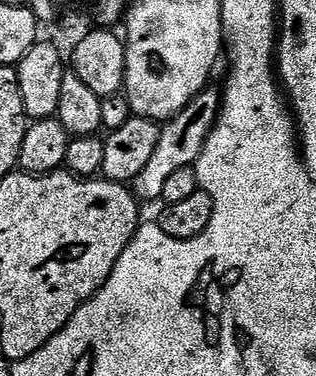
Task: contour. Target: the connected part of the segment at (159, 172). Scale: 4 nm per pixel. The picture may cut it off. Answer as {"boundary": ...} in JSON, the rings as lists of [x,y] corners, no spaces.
{"boundary":[[[209,87],[161,128],[158,147],[154,147],[154,155],[146,162],[146,167],[142,167],[142,175],[138,175],[134,182],[134,192],[141,202],[159,202],[166,191],[166,182],[170,180],[170,175],[174,175],[174,171],[179,169],[195,166],[198,155],[220,116],[221,100],[221,90]]]}

